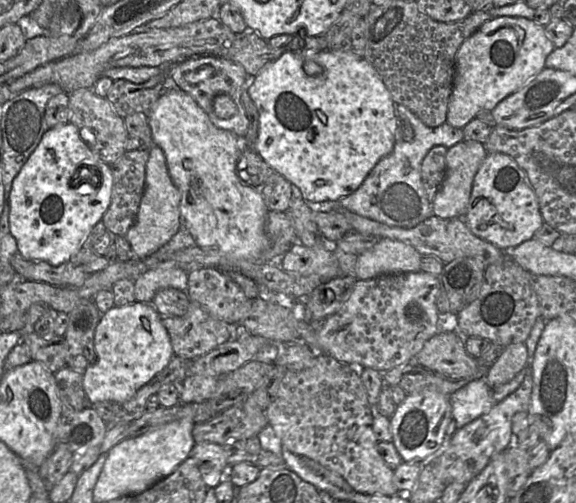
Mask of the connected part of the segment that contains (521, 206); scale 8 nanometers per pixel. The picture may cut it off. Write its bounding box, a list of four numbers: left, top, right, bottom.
[462,153,544,251]

